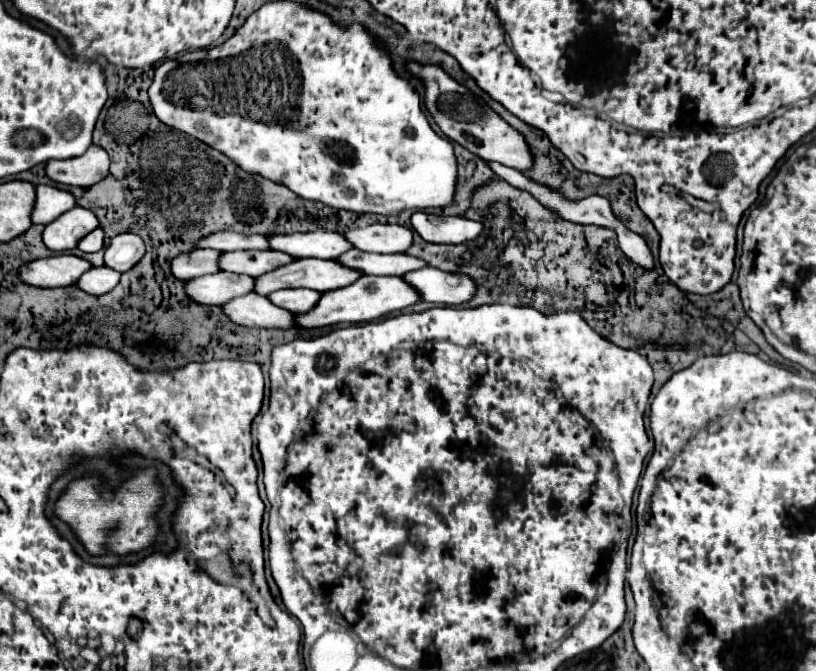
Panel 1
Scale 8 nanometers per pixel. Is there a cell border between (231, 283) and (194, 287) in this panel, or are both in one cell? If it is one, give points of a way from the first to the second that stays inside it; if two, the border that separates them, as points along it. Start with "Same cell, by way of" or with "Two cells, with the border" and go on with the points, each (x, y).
Same cell, by way of (212, 289)

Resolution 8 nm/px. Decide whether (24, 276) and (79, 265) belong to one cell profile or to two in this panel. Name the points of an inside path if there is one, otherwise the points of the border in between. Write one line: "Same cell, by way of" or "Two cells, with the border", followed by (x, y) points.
Same cell, by way of (51, 274)

